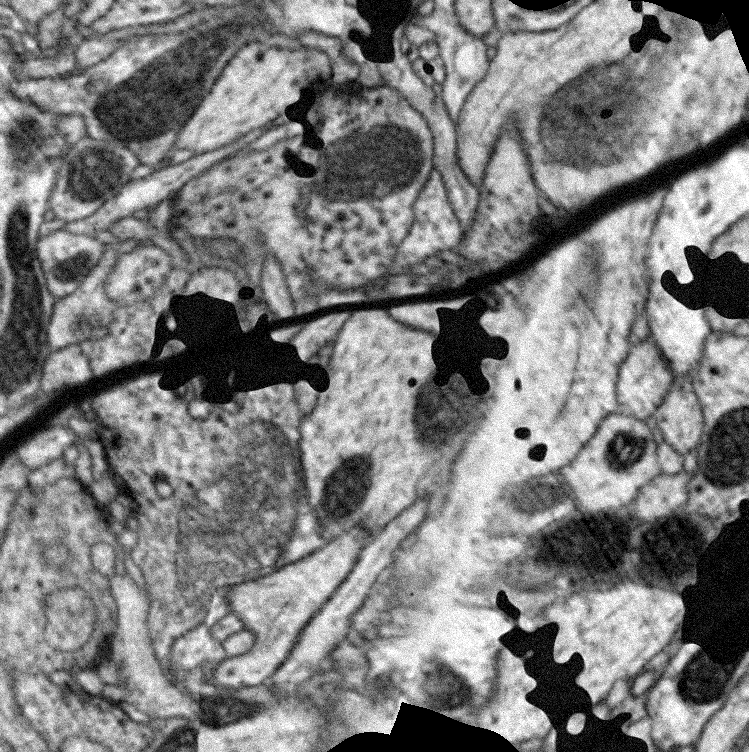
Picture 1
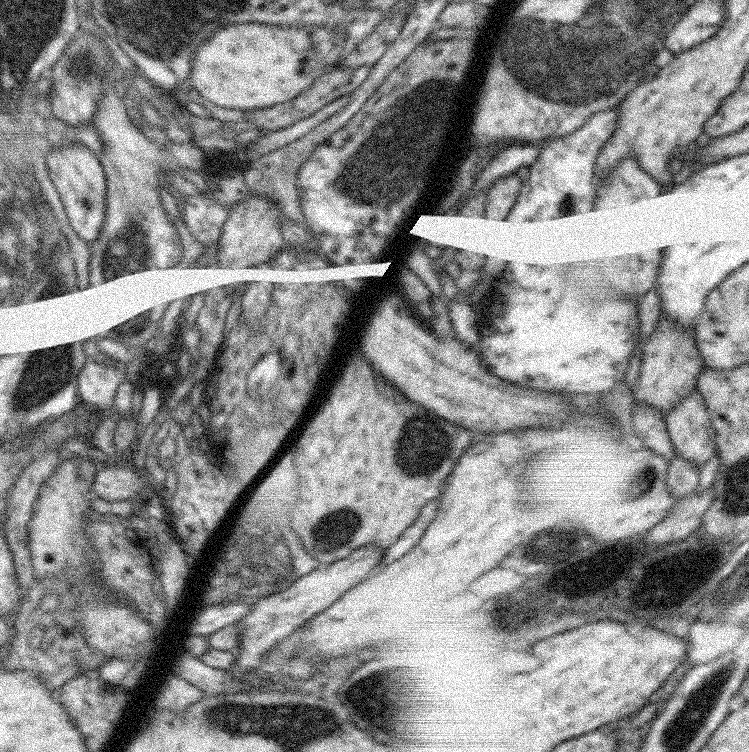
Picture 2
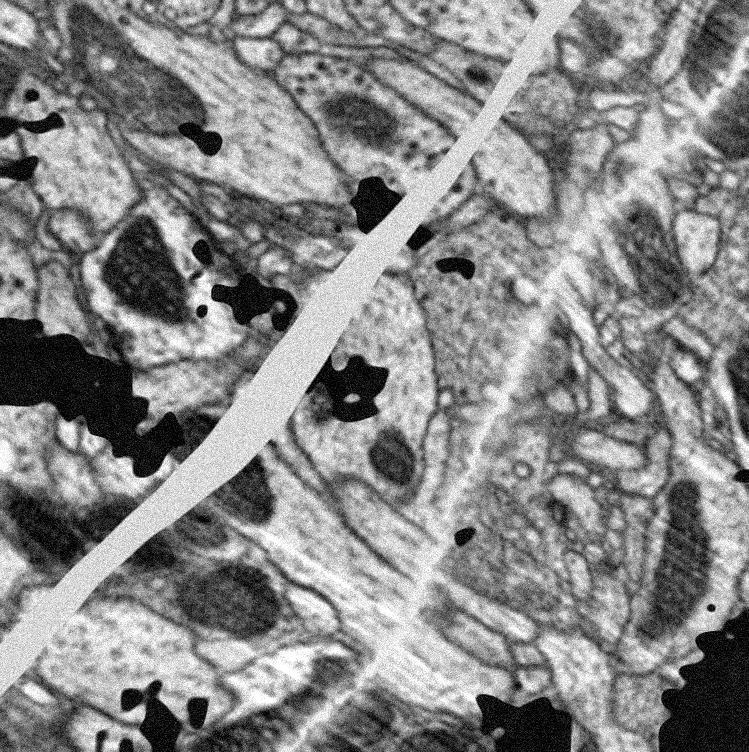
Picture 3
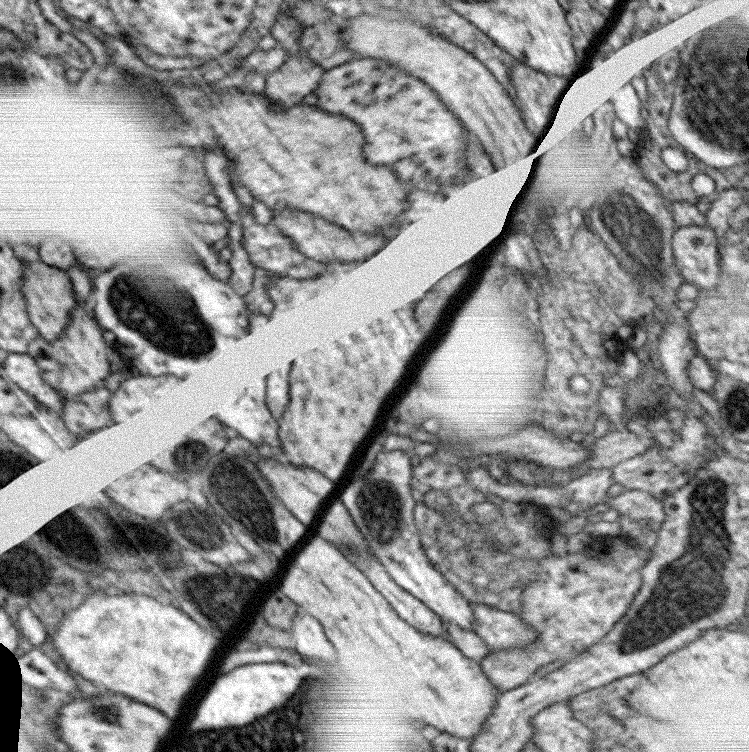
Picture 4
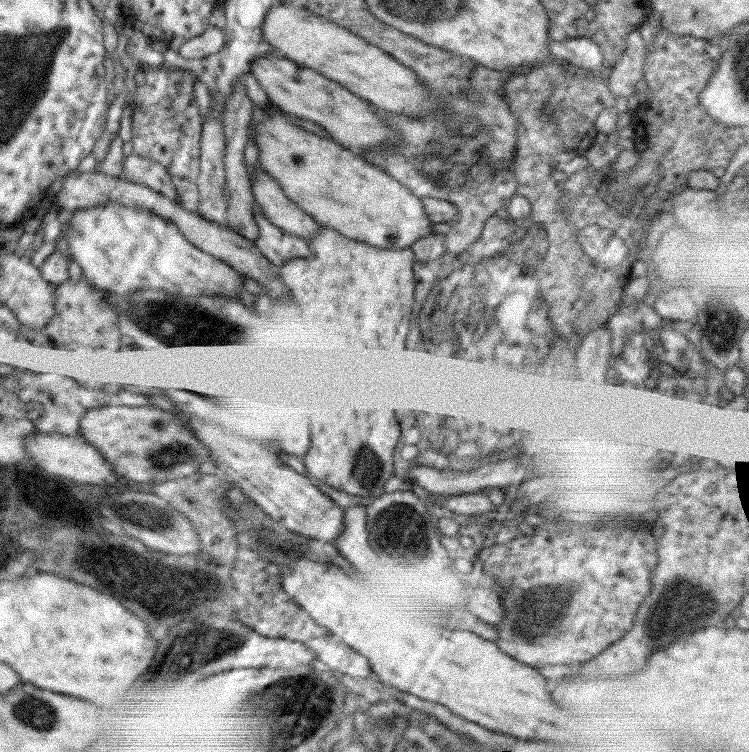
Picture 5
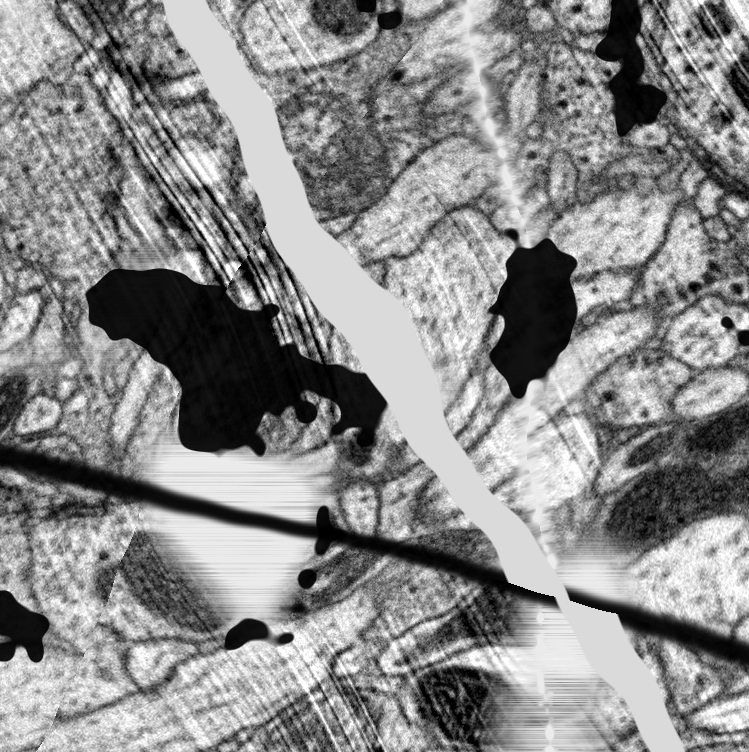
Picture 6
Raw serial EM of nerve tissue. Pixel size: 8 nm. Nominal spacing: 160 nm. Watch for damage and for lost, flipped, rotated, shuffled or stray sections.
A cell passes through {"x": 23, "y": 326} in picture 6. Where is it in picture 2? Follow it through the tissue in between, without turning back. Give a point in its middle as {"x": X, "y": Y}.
{"x": 79, "y": 185}

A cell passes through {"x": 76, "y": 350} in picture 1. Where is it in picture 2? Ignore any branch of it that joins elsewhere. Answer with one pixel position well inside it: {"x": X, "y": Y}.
{"x": 99, "y": 384}

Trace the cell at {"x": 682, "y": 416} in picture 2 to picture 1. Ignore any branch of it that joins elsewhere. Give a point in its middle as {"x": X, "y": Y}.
{"x": 680, "y": 421}

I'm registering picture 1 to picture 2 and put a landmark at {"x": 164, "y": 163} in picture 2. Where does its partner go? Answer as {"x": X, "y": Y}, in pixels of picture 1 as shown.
{"x": 148, "y": 224}

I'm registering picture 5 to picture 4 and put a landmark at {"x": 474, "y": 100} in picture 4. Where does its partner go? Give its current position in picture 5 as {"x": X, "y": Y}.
{"x": 443, "y": 116}

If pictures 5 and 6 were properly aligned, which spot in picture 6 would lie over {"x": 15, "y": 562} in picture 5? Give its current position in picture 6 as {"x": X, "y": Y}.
{"x": 735, "y": 509}

